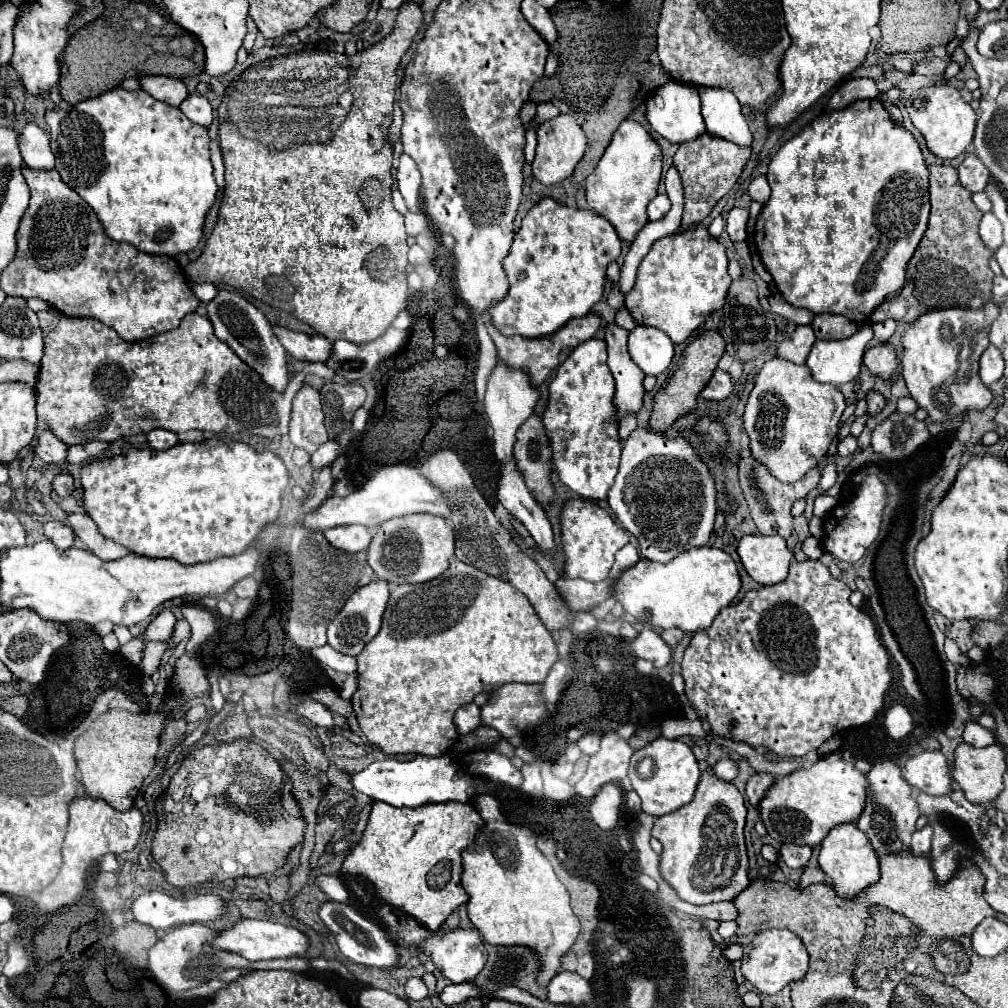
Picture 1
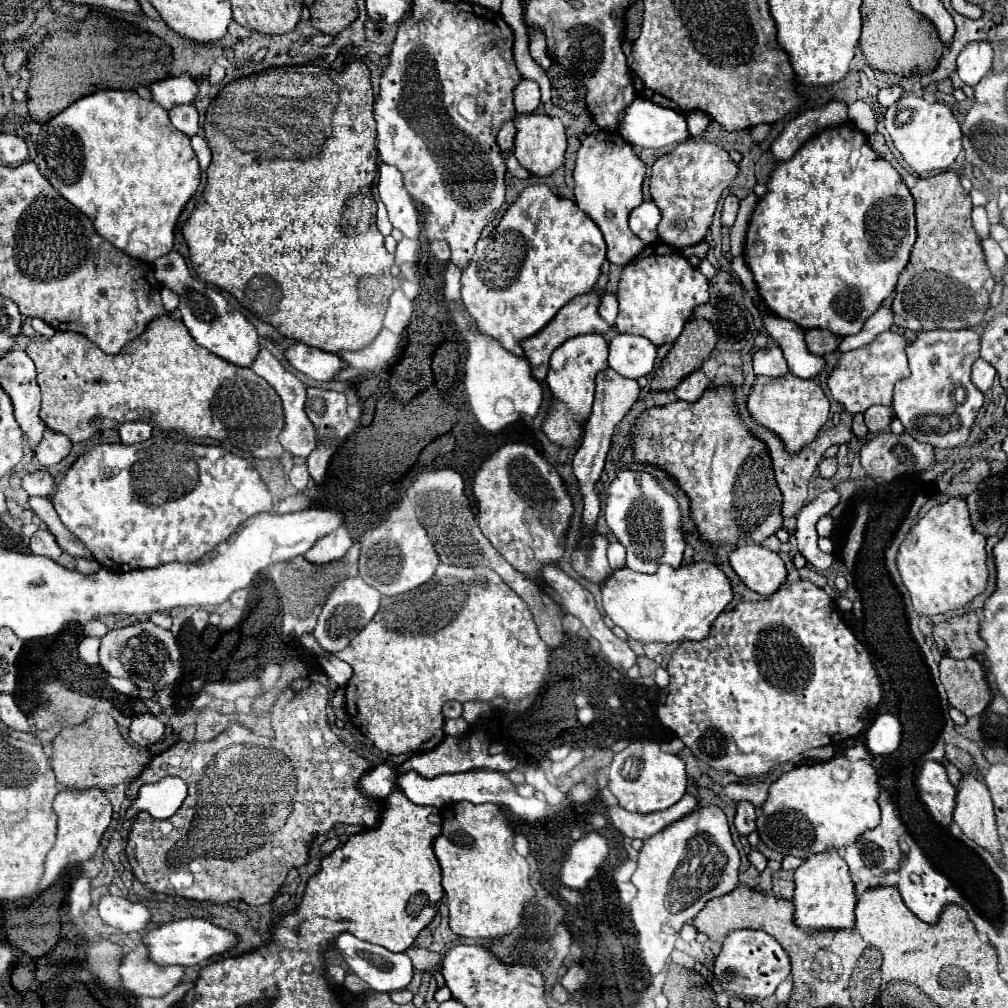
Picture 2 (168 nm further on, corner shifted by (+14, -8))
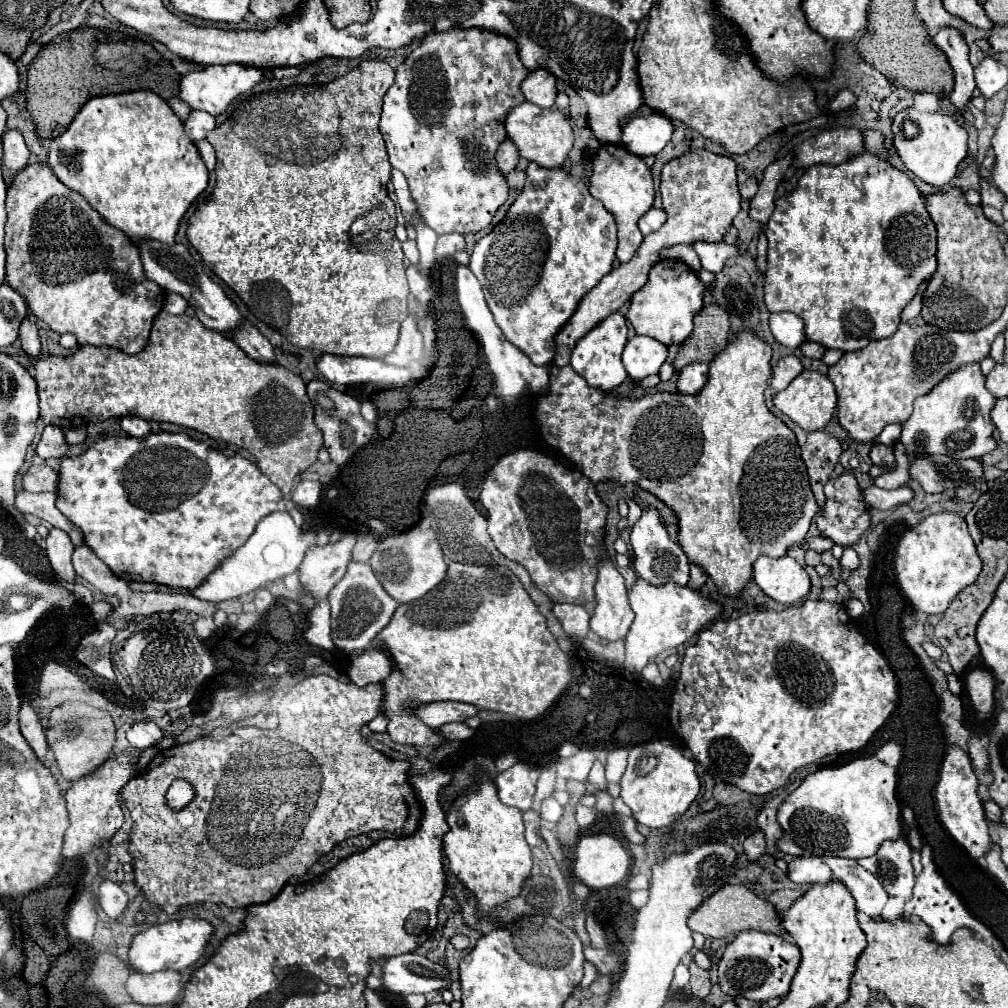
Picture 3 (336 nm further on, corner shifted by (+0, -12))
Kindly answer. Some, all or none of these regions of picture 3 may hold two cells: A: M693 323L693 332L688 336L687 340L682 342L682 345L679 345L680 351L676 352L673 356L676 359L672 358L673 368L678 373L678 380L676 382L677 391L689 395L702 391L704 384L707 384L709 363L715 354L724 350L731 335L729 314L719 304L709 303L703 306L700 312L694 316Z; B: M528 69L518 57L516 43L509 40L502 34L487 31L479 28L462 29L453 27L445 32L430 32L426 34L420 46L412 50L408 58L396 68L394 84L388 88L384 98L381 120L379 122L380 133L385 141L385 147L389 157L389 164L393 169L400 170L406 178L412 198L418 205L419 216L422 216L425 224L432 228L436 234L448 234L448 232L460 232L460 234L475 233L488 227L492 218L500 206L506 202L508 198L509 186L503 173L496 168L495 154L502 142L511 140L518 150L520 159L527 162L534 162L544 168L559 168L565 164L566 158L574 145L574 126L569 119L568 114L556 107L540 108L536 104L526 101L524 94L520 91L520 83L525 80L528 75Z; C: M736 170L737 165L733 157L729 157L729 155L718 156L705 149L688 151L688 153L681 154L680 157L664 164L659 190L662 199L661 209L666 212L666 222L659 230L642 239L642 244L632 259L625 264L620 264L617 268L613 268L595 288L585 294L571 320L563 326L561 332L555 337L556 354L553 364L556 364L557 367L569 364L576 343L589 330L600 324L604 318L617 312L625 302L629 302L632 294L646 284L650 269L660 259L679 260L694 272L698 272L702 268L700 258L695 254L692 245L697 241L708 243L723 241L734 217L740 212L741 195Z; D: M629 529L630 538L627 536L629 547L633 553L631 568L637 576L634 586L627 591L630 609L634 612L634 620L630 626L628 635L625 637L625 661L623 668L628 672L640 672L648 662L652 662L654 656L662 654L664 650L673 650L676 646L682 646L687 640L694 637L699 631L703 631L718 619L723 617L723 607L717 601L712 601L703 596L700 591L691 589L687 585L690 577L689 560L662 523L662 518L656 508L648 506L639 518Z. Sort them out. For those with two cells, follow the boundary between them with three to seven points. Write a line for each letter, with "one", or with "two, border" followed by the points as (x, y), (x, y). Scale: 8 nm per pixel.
A: two, border (708, 363), (692, 361), (678, 373)
B: two, border (525, 101), (517, 104), (503, 118), (503, 127), (507, 138)
C: two, border (691, 245), (679, 243), (670, 245), (660, 253), (661, 258)
D: two, border (637, 578), (640, 577), (654, 586), (661, 586), (669, 582), (685, 586)

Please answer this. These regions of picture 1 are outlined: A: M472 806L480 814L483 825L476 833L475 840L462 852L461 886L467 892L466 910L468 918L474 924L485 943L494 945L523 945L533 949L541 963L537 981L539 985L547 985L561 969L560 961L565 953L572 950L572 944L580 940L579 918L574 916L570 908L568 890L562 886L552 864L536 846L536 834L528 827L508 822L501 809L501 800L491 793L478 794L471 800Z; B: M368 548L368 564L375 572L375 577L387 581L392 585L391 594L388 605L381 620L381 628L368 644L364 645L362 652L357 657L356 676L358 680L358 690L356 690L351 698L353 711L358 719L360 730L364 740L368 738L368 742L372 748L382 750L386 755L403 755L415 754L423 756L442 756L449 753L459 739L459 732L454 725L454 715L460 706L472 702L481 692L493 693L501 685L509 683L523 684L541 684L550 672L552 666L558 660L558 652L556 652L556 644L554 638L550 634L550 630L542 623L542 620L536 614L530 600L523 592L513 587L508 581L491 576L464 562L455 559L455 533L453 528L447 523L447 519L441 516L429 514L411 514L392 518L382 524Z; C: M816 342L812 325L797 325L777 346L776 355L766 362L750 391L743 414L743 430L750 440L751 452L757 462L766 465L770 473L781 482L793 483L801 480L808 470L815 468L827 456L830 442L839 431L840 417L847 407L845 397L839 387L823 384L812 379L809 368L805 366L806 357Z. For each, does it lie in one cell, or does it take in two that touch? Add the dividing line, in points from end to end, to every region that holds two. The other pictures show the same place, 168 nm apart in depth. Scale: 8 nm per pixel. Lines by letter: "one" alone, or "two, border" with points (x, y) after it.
A: one
B: two, border (453, 557), (447, 567), (436, 577), (415, 584), (403, 583), (392, 586)
C: two, border (774, 357), (780, 357), (797, 364), (804, 364)

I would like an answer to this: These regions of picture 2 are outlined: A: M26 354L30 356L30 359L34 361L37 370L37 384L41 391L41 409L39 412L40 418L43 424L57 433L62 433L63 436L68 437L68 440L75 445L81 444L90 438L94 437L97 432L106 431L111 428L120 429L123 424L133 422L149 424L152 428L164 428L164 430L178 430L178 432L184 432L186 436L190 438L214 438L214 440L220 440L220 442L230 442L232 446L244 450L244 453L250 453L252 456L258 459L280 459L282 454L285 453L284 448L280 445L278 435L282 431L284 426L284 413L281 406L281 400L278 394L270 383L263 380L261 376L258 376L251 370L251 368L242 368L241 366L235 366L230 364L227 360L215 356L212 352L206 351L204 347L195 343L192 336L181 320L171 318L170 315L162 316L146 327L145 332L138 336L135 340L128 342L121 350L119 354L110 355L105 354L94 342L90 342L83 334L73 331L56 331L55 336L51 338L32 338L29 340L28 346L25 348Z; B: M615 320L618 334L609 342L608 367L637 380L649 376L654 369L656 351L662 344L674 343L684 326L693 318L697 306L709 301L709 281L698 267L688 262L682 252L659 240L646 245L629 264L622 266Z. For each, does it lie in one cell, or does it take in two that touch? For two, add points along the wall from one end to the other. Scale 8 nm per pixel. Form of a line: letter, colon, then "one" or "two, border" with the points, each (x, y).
A: one
B: two, border (618, 333), (625, 332), (643, 335), (657, 346)

